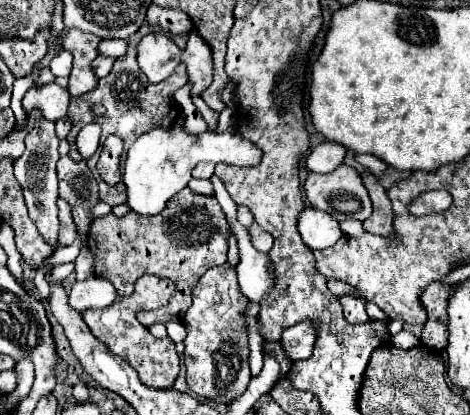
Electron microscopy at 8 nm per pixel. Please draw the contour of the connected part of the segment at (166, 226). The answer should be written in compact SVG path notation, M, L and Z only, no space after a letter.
M185 188L167 202L161 214L153 218L141 218L133 212L125 214L123 218L117 218L115 214L97 218L91 224L89 248L95 254L95 274L109 280L121 296L131 296L135 280L145 272L177 282L169 306L151 312L137 312L137 320L151 326L155 322L165 324L169 320L183 320L193 296L193 286L197 286L199 278L211 266L227 262L227 238L229 226L219 202L213 196L201 196L191 188Z

